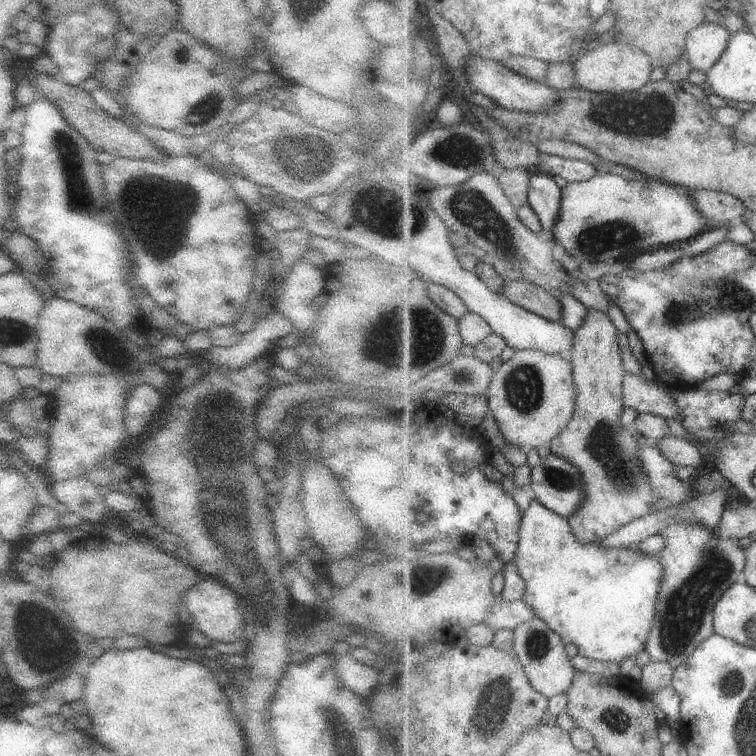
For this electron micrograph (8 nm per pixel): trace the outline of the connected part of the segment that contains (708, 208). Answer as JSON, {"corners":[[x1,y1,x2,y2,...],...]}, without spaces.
{"corners":[[696,189,690,192,694,194,699,209,710,220,728,220,733,223,748,210,741,198,724,191]]}

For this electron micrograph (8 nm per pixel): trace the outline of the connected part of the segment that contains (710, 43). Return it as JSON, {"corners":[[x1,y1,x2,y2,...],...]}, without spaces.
{"corners":[[710,23,695,28,687,40,687,59,694,71,710,72,727,51,733,32,726,25]]}

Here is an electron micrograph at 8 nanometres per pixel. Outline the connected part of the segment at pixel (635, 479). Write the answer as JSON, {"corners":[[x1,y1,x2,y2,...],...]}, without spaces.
{"corners":[[590,309,589,317,577,331,575,331,575,345,570,357,575,365,575,381,579,388,579,402,575,418,554,439,551,440,551,451,572,461,578,468,583,483,586,485,587,499,583,506,570,518,572,526,581,541,585,543,604,541,611,534,627,527,632,521,647,517,657,510,657,503,661,496,657,495,651,476,645,469,641,455,641,436,635,433,634,426,622,425,622,414,626,412,624,358,620,354,620,340,618,328,608,314,600,310]]}

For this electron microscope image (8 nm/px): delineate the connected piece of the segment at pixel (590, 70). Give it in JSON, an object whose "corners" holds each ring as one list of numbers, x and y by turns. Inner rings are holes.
{"corners":[[616,40,579,58,574,66,576,87,613,95,636,92,646,87,651,82,650,76,654,68,651,56,644,49]]}

